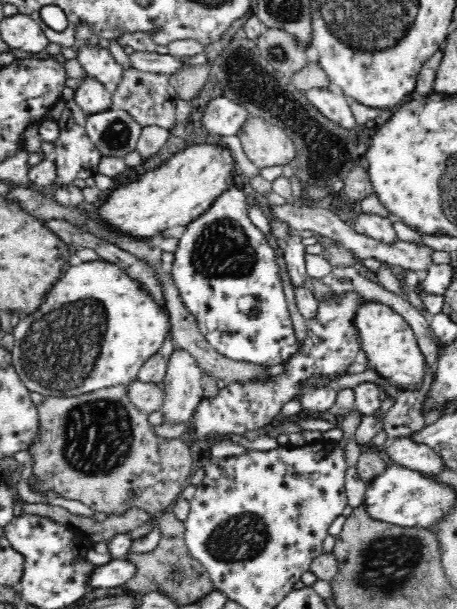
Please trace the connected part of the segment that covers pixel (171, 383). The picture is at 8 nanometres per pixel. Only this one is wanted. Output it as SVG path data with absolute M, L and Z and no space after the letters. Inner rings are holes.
M174 343L173 353L167 362L167 372L165 376L164 391L166 394L162 412L167 412L170 424L191 420L196 412L199 403L204 399L201 388L202 368L198 365L197 359L183 346Z

